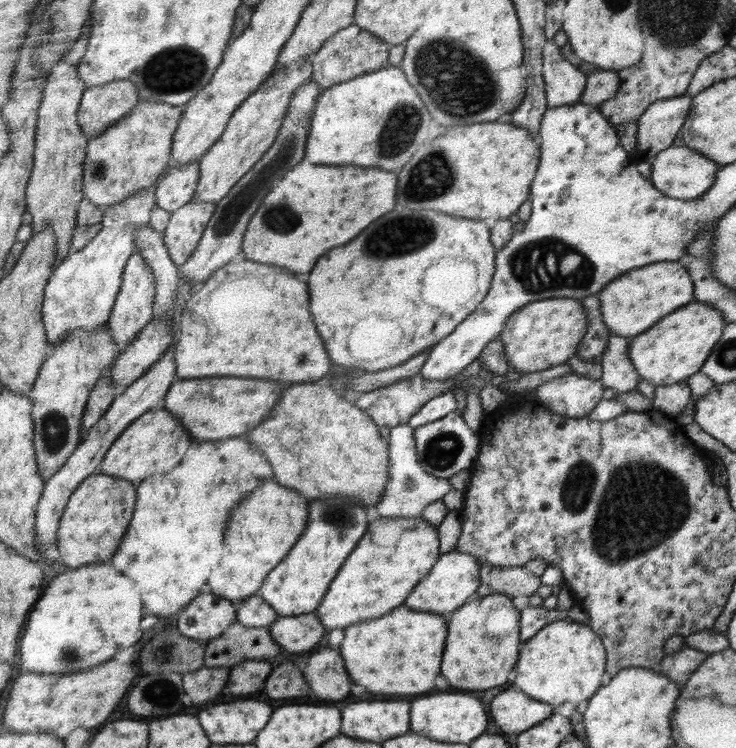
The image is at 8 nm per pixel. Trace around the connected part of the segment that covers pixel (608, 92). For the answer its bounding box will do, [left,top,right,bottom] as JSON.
[581,69,618,106]

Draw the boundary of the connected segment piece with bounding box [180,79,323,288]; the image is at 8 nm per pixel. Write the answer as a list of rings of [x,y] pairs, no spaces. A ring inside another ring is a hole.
[[[312,79],[311,82],[305,82],[304,86],[296,91],[293,100],[291,100],[287,118],[285,118],[273,146],[231,189],[230,194],[217,203],[217,210],[203,233],[199,246],[195,249],[195,254],[191,255],[191,259],[180,267],[180,278],[183,278],[187,284],[196,288],[200,287],[214,275],[214,272],[225,267],[226,264],[229,264],[229,260],[233,260],[239,254],[239,250],[243,248],[244,236],[251,219],[255,215],[255,211],[259,210],[263,199],[275,187],[275,183],[285,176],[285,172],[289,172],[293,166],[297,166],[305,158],[305,144],[307,144],[309,130],[311,130],[317,96],[319,96],[319,92],[323,92],[319,88],[319,84]]]

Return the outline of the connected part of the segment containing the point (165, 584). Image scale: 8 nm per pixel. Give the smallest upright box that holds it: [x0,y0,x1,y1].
[113,438,274,616]

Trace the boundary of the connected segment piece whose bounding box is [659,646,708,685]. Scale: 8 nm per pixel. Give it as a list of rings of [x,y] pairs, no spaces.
[[[683,646],[678,651],[661,658],[659,672],[661,675],[669,677],[671,681],[682,685],[695,668],[707,658],[707,655],[705,652]]]

